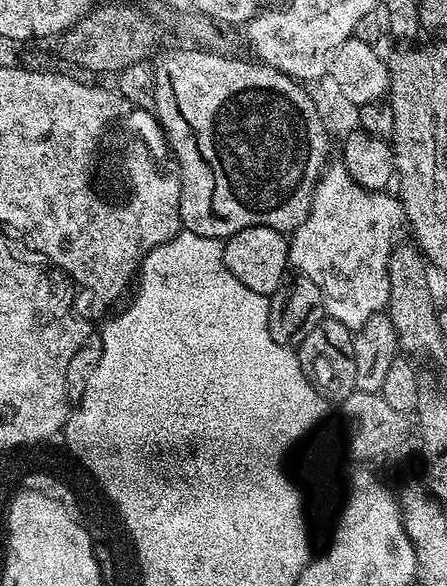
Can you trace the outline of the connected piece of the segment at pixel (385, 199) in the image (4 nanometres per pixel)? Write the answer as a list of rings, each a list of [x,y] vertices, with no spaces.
[[[329,163],[324,166],[324,171],[316,181],[316,189],[312,192],[312,206],[306,215],[306,219],[297,227],[296,232],[291,234],[288,242],[288,259],[291,268],[295,270],[299,276],[309,277],[321,289],[321,295],[324,297],[324,312],[327,316],[333,317],[338,323],[342,323],[350,330],[357,331],[363,327],[368,319],[375,313],[385,312],[388,308],[388,300],[390,299],[390,275],[388,274],[388,264],[390,263],[390,255],[394,248],[394,240],[392,241],[392,221],[405,220],[404,204],[400,202],[399,196],[393,195],[388,191],[373,191],[371,189],[363,189],[358,183],[354,183],[354,179],[350,175],[350,171],[346,171],[346,167],[342,163]]]

